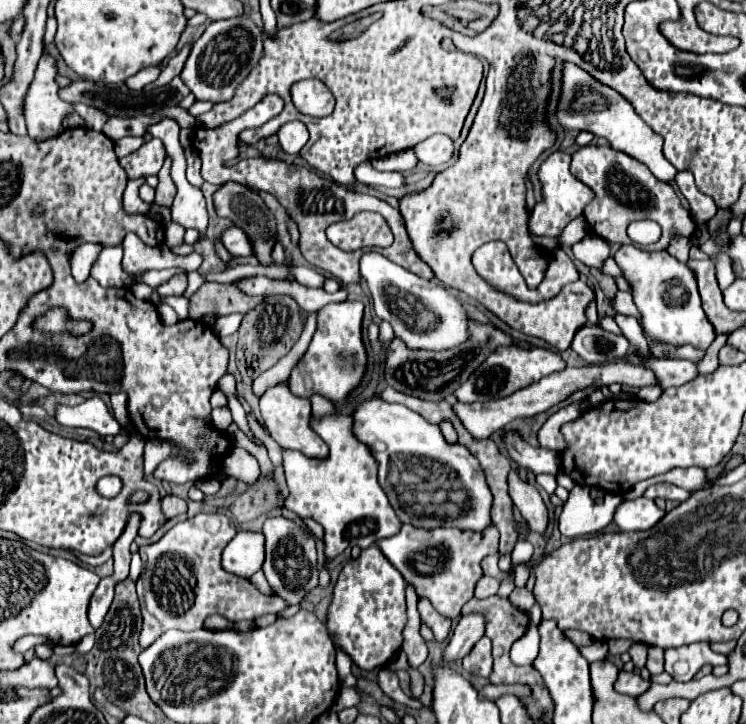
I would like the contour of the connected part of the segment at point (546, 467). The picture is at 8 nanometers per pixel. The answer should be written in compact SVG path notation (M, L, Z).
M508 434L506 436L506 448L510 452L510 458L518 466L524 466L534 474L558 476L562 472L560 452L552 452L548 448L532 448L520 438L520 434Z

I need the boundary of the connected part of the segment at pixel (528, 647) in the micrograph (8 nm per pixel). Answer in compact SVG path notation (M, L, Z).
M534 604L534 608L528 612L530 614L530 626L528 632L512 644L510 650L510 658L516 666L530 666L536 656L538 656L538 624L540 624L540 608L538 604Z

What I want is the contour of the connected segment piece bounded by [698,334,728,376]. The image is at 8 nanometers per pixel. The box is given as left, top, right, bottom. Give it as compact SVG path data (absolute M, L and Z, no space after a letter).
M718 334L716 340L712 342L712 346L706 350L704 360L698 362L698 368L700 368L700 374L702 374L702 376L716 370L716 366L718 366L718 352L720 352L720 348L726 344L726 340L728 340L728 334Z

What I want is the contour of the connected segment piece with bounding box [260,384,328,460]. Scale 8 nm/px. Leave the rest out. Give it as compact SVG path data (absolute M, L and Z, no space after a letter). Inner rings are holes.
M276 384L272 388L268 388L262 398L260 398L260 412L262 418L266 422L268 434L286 450L298 450L308 458L318 458L318 460L326 460L328 458L328 446L326 442L316 436L316 432L312 432L310 428L310 400L308 398L298 398L294 396L288 386L284 384Z

